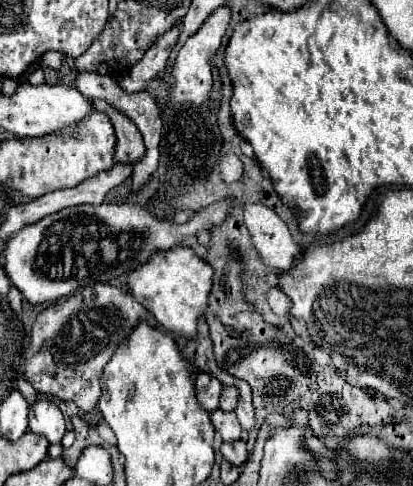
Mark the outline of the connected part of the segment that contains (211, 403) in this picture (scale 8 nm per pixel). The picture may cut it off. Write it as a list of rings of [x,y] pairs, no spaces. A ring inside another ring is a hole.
[[[199,371],[199,373],[195,375],[193,385],[195,385],[195,395],[197,395],[199,405],[201,405],[205,411],[209,411],[209,413],[211,413],[213,409],[217,409],[217,405],[219,405],[219,393],[221,393],[221,383],[219,383],[215,377],[211,377],[211,375]]]

